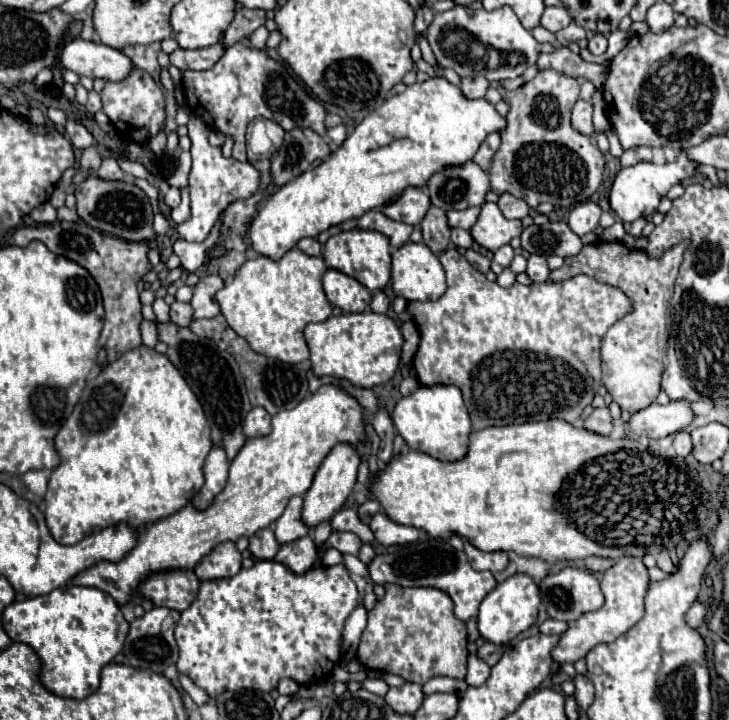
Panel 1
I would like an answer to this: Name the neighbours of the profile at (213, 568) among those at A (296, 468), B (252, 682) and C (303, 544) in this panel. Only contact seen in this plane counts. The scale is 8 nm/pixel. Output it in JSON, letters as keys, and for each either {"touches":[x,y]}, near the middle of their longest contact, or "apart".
{"A":{"touches":[211,550]},"B":{"touches":[223,577]},"C":"apart"}

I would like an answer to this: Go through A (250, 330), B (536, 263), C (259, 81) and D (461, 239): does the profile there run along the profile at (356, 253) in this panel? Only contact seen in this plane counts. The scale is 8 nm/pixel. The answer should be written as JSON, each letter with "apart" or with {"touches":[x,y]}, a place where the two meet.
{"A":{"touches":[325,262]},"B":"apart","C":"apart","D":"apart"}

